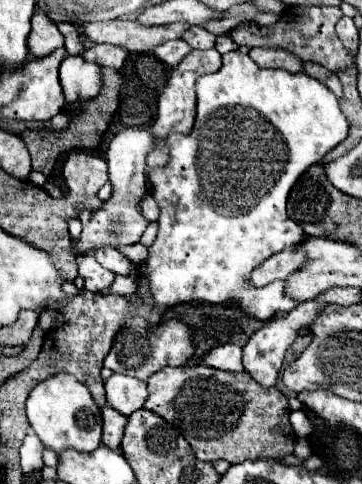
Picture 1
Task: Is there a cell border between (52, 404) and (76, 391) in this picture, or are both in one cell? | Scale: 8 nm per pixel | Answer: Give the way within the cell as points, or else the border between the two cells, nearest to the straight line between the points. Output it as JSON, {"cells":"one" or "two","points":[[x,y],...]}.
{"cells":"one","points":[[65,398]]}

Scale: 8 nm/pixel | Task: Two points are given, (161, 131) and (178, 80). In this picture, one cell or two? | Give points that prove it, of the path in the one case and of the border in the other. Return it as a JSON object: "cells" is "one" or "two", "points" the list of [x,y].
{"cells":"one","points":[[170,106]]}

